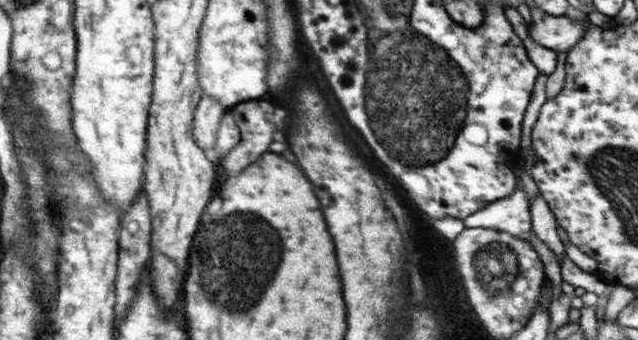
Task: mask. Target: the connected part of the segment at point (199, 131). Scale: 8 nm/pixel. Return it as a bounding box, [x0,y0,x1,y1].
[192,95,228,155]

